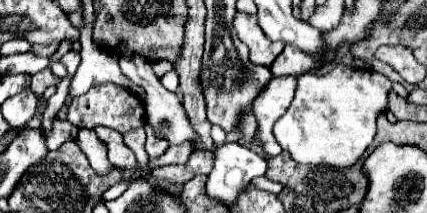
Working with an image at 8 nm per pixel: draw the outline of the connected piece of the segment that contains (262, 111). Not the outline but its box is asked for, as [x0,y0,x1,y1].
[253,76,297,156]

